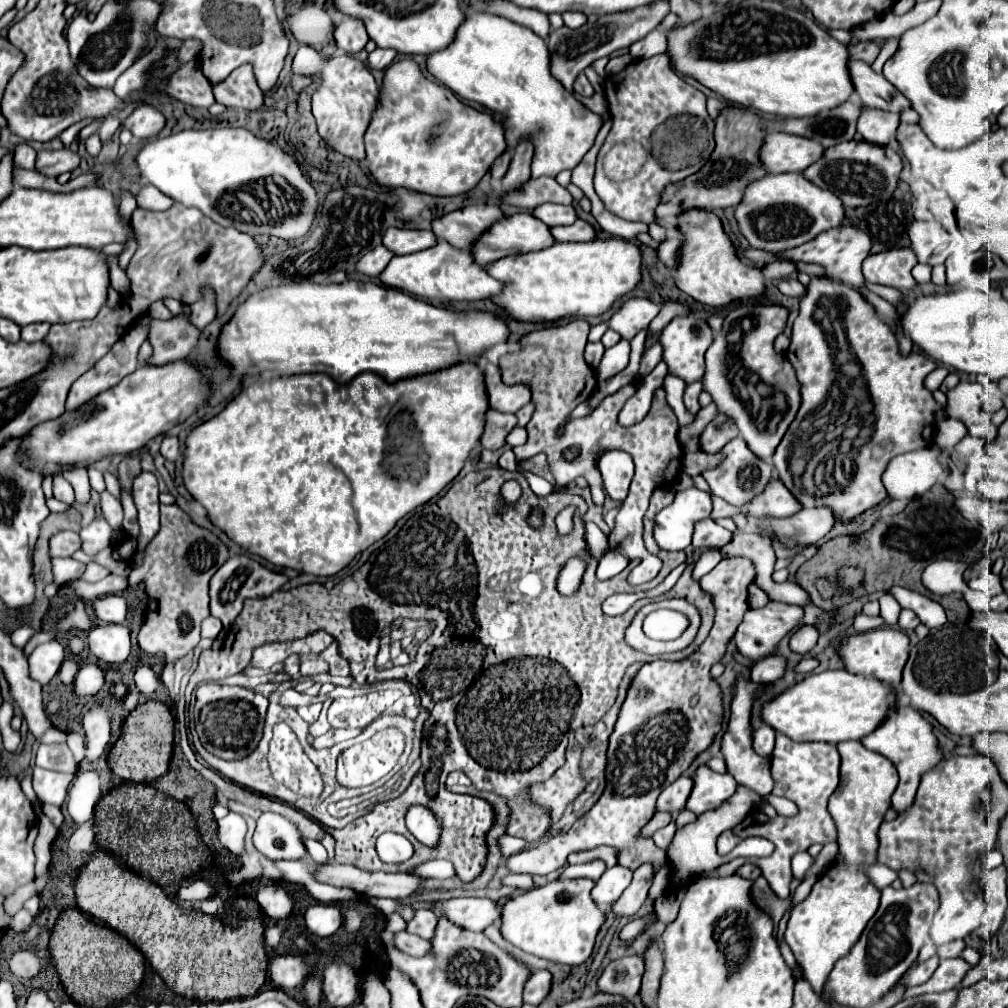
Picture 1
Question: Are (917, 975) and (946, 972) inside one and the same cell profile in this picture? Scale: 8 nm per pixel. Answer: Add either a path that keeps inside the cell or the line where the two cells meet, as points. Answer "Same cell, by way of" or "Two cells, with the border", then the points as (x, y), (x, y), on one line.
Two cells, with the border (905, 989), (909, 987), (916, 987), (920, 984), (925, 984), (932, 977), (932, 974), (934, 974), (936, 968), (939, 966), (939, 959)

